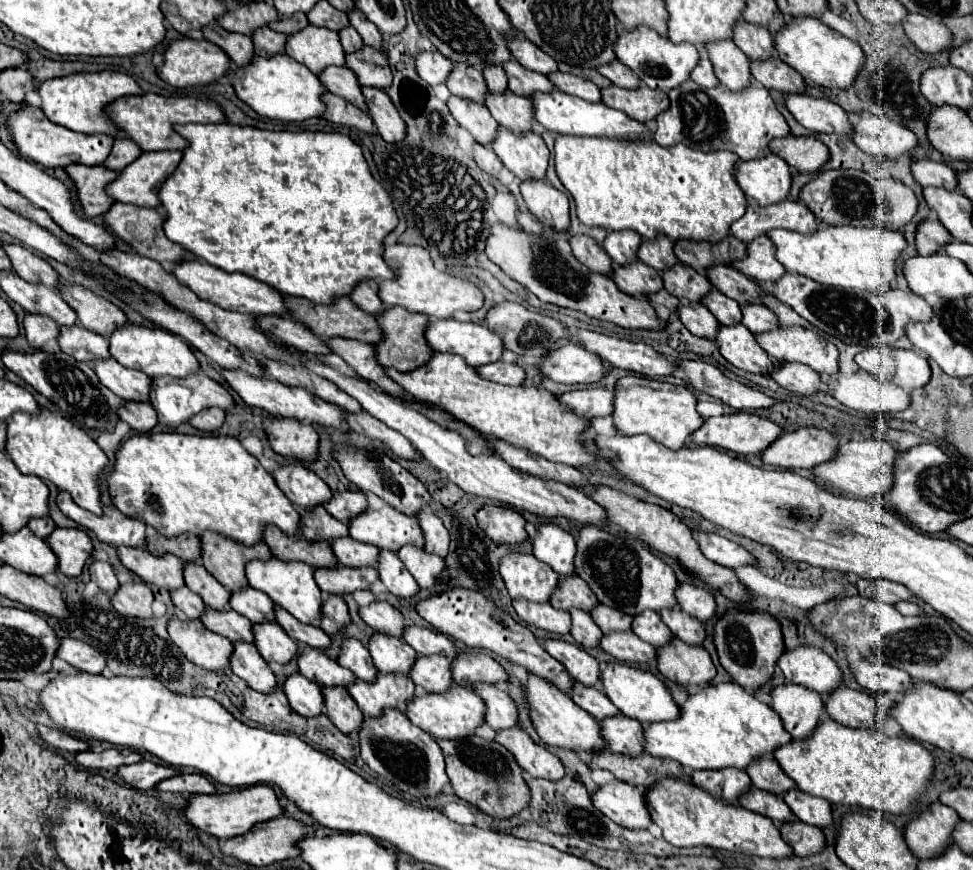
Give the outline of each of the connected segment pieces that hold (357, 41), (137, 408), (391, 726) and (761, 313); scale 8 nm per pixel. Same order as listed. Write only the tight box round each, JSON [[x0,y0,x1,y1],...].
[[338,27,362,53],[118,401,158,433],[360,709,450,797],[740,305,778,333]]

